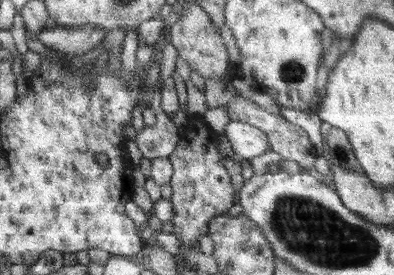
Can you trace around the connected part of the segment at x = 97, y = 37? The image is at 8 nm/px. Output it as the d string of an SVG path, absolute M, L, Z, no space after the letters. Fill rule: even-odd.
M93 24L77 28L57 25L52 30L44 30L36 35L35 39L39 39L49 50L56 49L65 54L83 55L103 43L106 35L107 30Z

